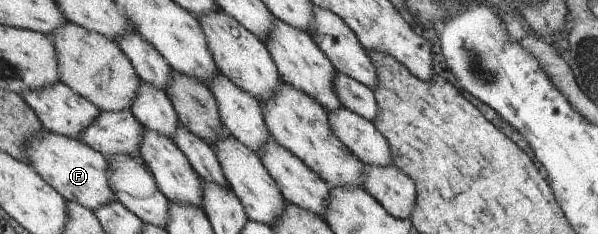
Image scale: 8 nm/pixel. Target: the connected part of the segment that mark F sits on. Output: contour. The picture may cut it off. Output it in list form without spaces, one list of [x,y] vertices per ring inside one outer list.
[[[44,128],[43,138],[34,138],[27,142],[26,154],[29,155],[30,166],[67,202],[74,201],[94,211],[110,201],[117,201],[106,174],[107,157],[81,139],[59,136]]]

